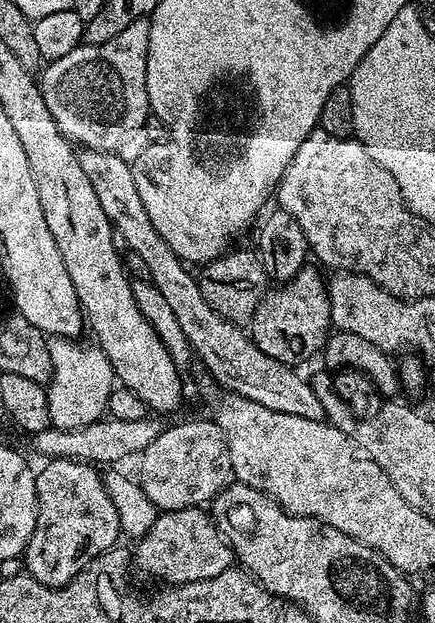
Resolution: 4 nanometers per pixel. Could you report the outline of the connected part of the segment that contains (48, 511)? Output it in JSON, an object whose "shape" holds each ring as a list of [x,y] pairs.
{"shape":[[[49,458],[44,464],[46,466],[42,470],[36,471],[37,519],[35,532],[31,532],[31,540],[25,545],[24,569],[39,580],[39,584],[66,586],[72,578],[79,576],[79,572],[83,572],[83,568],[87,568],[87,564],[91,564],[91,560],[95,560],[95,556],[118,545],[122,537],[119,512],[115,512],[115,504],[105,491],[102,471],[96,465],[76,458]]]}

